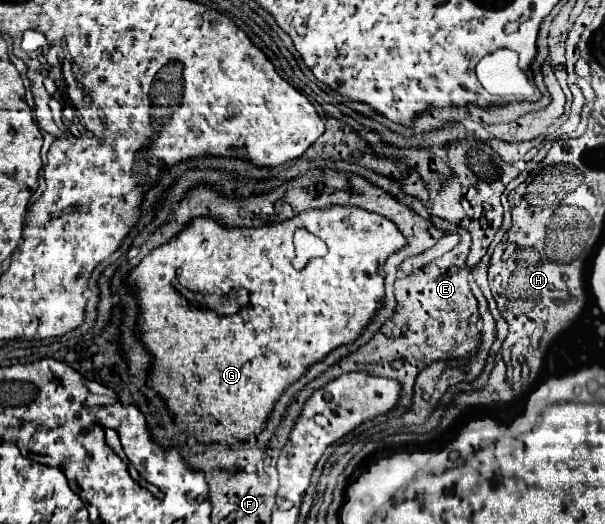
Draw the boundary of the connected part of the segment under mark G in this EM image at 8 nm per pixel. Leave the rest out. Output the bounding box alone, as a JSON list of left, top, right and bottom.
[127,205,407,445]

